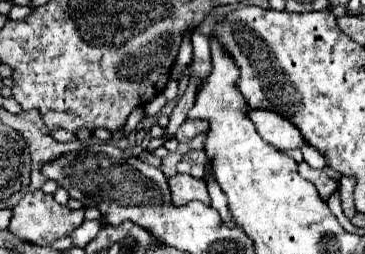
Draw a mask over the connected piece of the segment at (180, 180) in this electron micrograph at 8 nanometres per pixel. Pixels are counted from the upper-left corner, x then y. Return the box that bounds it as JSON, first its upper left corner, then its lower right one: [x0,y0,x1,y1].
[169,175,211,205]

